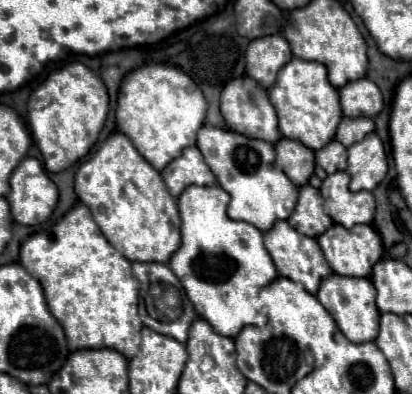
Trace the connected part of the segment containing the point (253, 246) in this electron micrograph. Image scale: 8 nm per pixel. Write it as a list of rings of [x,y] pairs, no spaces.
[[[190,185],[178,197],[182,219],[182,243],[170,257],[170,269],[180,279],[196,313],[206,319],[218,335],[236,337],[246,325],[266,325],[258,307],[258,293],[278,277],[268,255],[262,231],[250,223],[228,219],[226,205],[230,195],[220,185]]]

